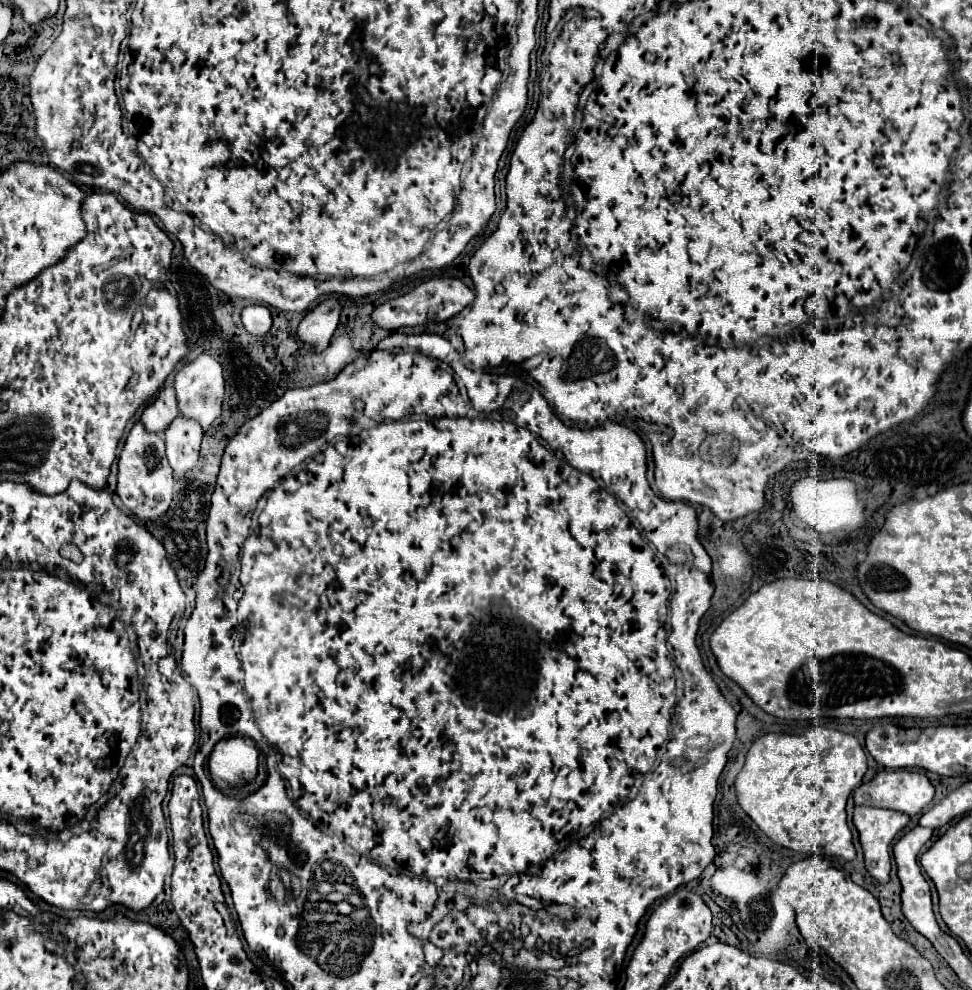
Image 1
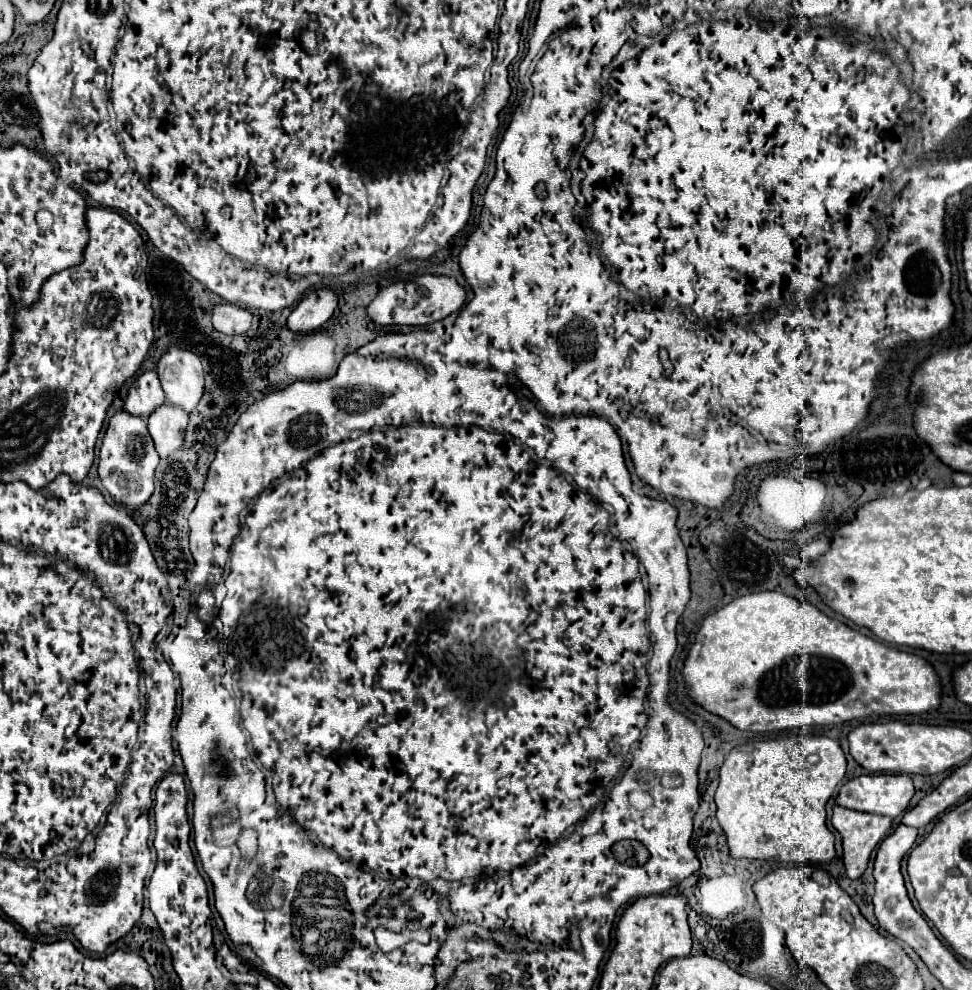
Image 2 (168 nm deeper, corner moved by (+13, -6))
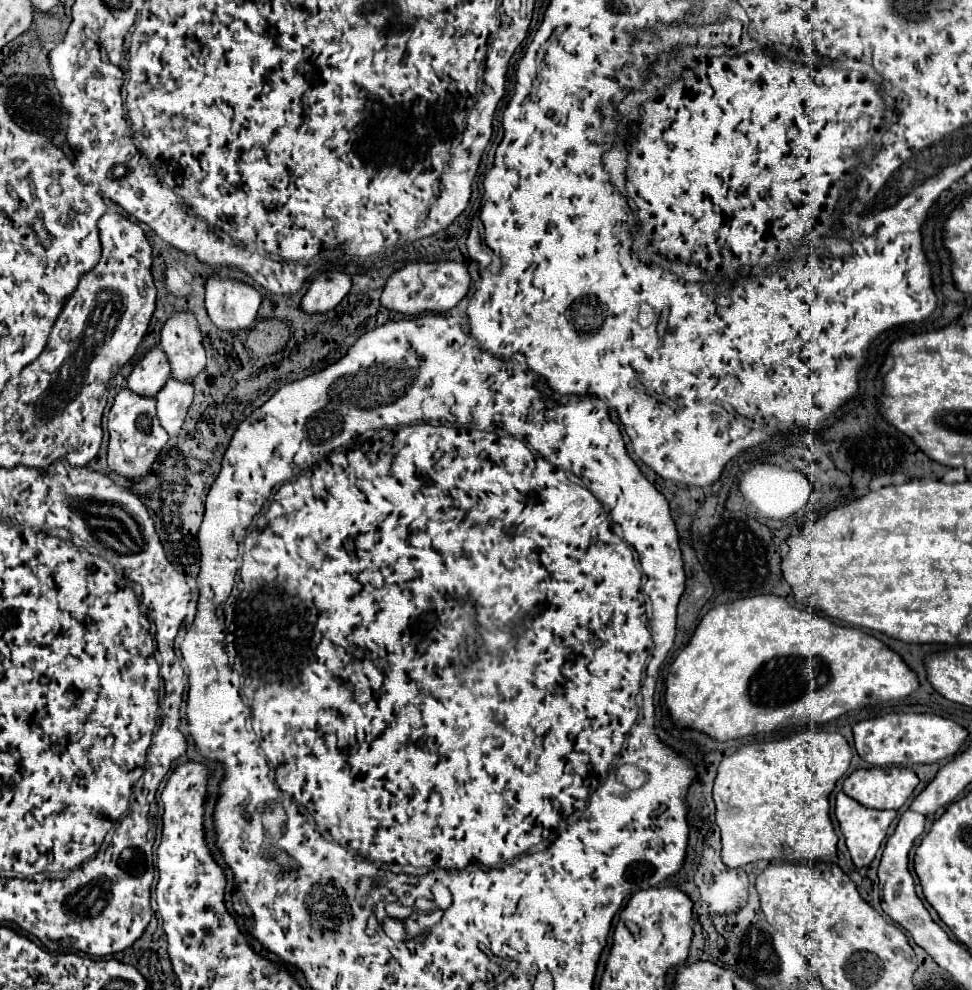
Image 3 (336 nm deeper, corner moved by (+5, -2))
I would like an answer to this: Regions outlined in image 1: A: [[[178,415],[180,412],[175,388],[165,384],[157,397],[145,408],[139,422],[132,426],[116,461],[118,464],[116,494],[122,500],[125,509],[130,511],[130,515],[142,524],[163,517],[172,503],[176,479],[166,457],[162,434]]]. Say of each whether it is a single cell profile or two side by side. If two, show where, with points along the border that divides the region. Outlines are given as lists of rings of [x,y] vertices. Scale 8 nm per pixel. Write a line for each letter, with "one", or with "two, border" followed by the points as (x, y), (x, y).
A: two, border (140, 421), (149, 433), (161, 434)

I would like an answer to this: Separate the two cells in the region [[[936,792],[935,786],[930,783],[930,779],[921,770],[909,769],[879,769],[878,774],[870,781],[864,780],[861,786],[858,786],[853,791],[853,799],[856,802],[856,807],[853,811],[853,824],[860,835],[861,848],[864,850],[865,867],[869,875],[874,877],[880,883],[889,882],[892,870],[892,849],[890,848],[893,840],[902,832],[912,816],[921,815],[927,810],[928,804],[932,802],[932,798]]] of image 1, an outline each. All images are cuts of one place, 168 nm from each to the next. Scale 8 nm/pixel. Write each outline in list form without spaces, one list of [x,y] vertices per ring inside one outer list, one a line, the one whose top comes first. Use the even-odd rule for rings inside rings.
[[[882,768],[874,778],[870,781],[864,780],[862,785],[853,791],[853,799],[857,806],[897,810],[912,817],[921,815],[927,810],[928,804],[934,798],[934,792],[936,792],[935,786],[921,770]]]
[[[857,805],[853,813],[853,824],[860,835],[859,839],[860,844],[862,844],[861,848],[864,850],[863,855],[867,872],[880,883],[889,882],[890,870],[892,870],[892,849],[890,847],[898,832],[902,832],[908,826],[911,816],[897,810]]]

